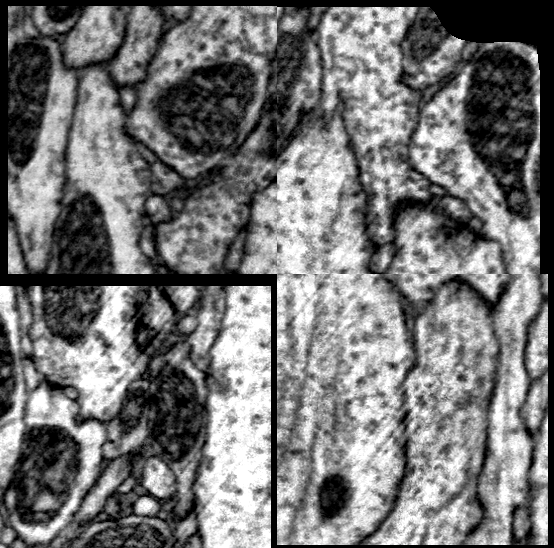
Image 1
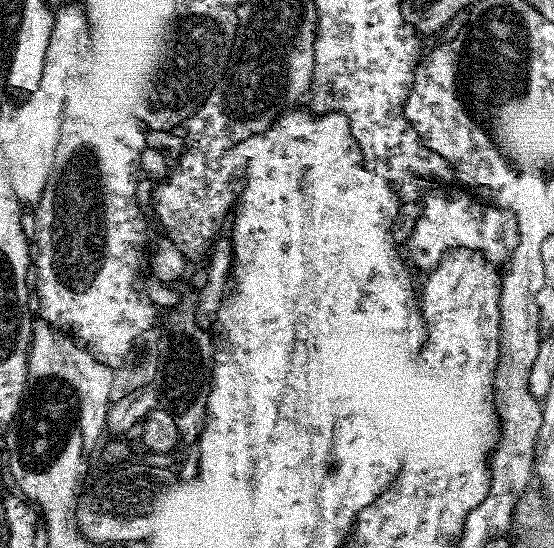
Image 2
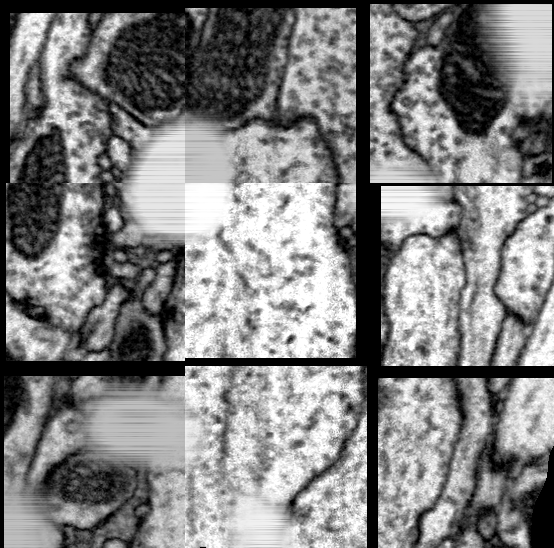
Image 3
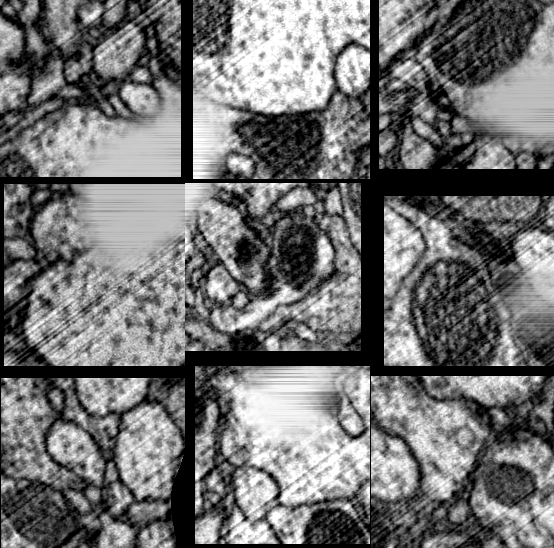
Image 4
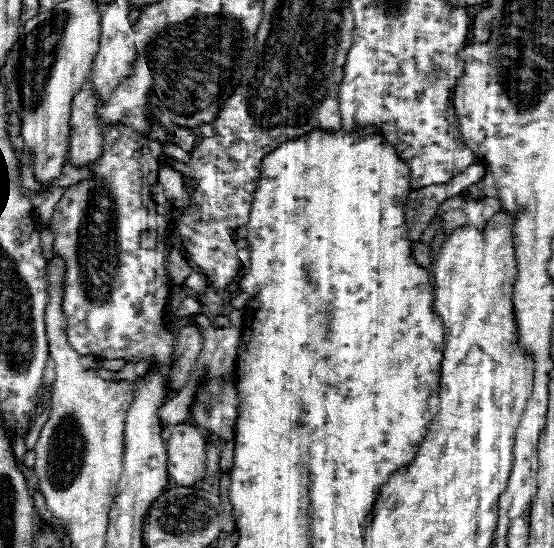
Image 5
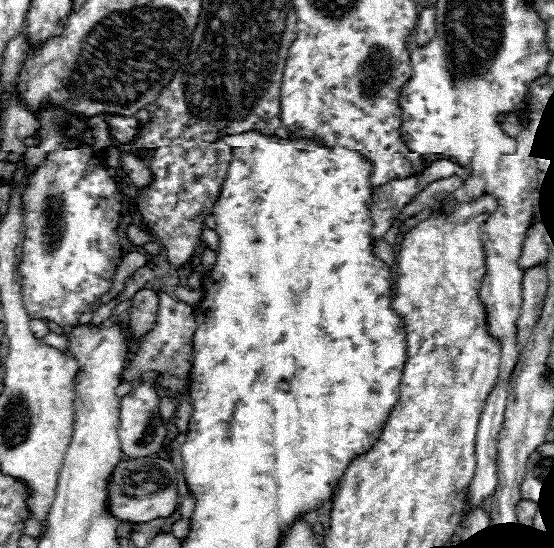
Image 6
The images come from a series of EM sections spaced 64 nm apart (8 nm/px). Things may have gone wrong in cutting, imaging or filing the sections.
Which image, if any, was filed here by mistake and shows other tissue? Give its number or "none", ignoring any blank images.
4

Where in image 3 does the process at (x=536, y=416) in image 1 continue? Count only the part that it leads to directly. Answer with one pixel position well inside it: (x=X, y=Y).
(x=511, y=345)

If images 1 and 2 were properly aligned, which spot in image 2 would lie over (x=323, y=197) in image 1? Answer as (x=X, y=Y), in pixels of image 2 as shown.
(x=313, y=154)

